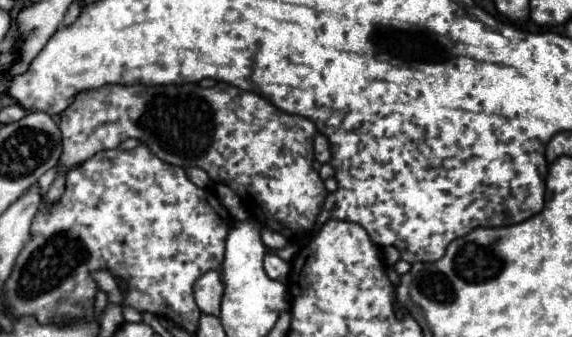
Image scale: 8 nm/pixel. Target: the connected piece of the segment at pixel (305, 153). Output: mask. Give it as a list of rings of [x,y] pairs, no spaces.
[[[218,82],[212,88],[200,88],[196,84],[180,86],[102,86],[98,90],[86,90],[76,96],[76,100],[60,116],[62,132],[62,156],[58,164],[58,176],[44,194],[46,206],[54,206],[66,184],[66,174],[90,160],[102,150],[118,148],[126,138],[136,138],[146,144],[160,160],[168,164],[190,168],[198,166],[208,172],[214,182],[222,182],[238,194],[250,216],[262,226],[282,234],[288,240],[298,240],[306,236],[318,218],[318,212],[328,196],[324,180],[314,170],[314,150],[312,142],[316,136],[316,126],[302,118],[290,116],[274,108],[268,100],[254,92],[244,92],[236,86]]]

